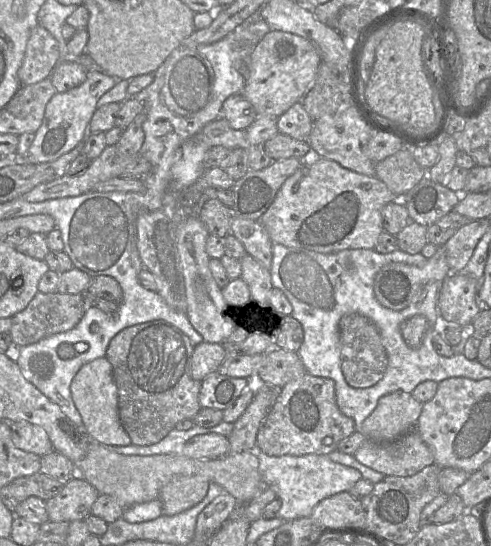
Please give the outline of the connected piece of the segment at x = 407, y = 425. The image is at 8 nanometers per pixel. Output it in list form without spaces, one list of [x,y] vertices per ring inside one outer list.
[[[395,391],[381,397],[358,432],[376,442],[391,442],[416,428],[422,403],[412,394]]]

